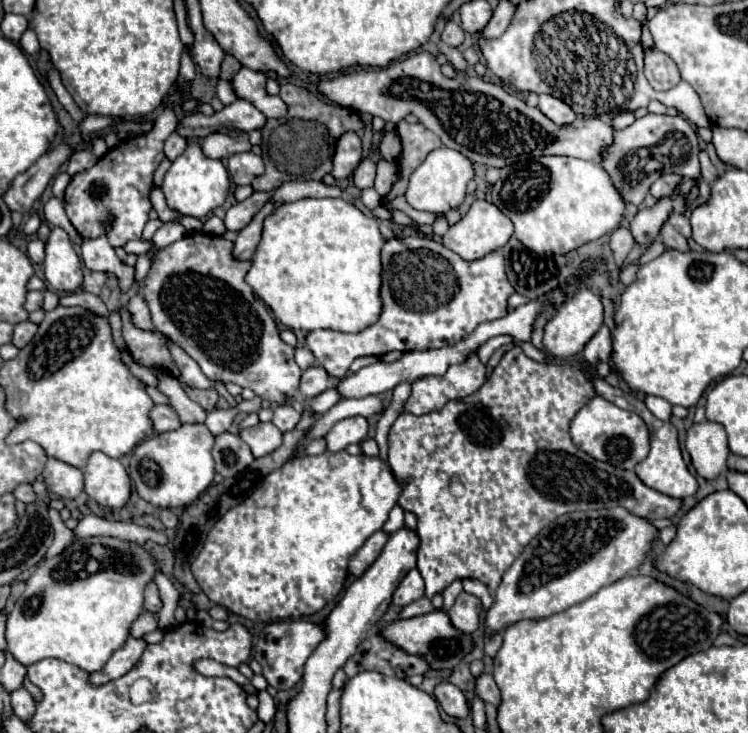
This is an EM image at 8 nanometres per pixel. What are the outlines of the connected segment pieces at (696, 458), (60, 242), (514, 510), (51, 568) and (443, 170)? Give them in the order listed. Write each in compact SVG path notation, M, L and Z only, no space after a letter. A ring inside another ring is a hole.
M712 421L694 423L686 433L686 449L700 477L716 479L726 469L730 449L722 425Z
M54 227L46 239L46 283L56 293L72 293L82 285L82 265L68 233Z
M516 345L502 357L476 393L460 401L448 401L442 409L420 417L402 413L392 423L388 431L388 463L394 475L406 481L398 505L418 519L420 545L416 551L416 569L424 579L428 599L444 591L454 579L466 577L478 579L490 591L496 591L504 571L516 561L524 547L552 523L552 519L564 513L620 505L648 521L676 515L680 509L678 499L646 487L634 471L592 459L572 443L568 423L594 395L594 385L578 361L542 365L526 357ZM452 483L462 485L464 493L454 495L450 489Z
M116 537L76 539L60 555L44 559L28 577L26 589L6 621L8 651L26 667L46 657L56 657L88 673L100 671L112 653L124 647L130 637L130 625L144 609L144 587L154 581L158 571L160 561L156 555L134 541L122 541Z
M438 147L428 153L424 163L412 173L408 189L406 189L406 201L418 209L418 211L432 211L442 213L456 209L464 197L466 197L466 185L474 177L474 165L468 157L460 155L458 151L452 151L448 147Z

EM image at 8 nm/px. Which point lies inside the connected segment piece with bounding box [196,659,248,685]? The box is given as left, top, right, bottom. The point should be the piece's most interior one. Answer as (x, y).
(209, 667)

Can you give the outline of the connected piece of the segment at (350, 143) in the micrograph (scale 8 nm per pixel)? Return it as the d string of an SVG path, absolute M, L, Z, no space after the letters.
M344 133L336 141L334 157L332 157L332 175L336 179L344 179L352 175L362 159L362 143L356 133Z

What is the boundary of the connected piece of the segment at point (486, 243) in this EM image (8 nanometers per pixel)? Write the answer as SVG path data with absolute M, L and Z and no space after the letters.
M476 199L472 203L472 207L468 209L468 213L448 229L448 233L442 237L442 243L452 249L454 253L458 253L462 259L466 261L474 261L474 259L482 259L484 255L504 247L504 243L508 243L508 239L512 237L514 227L512 221L494 205L482 199Z

